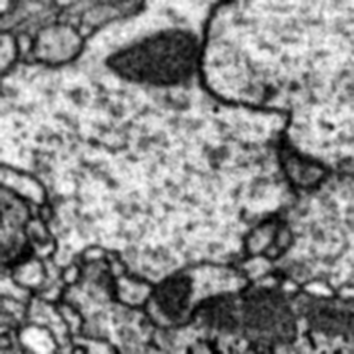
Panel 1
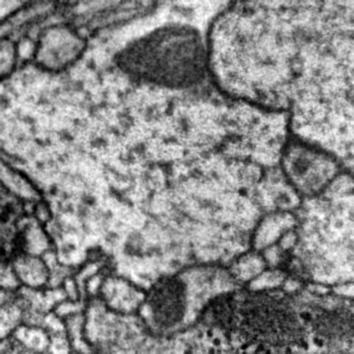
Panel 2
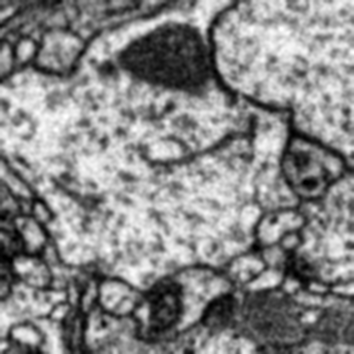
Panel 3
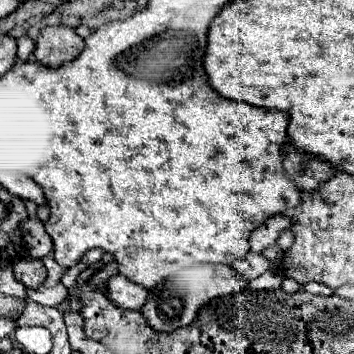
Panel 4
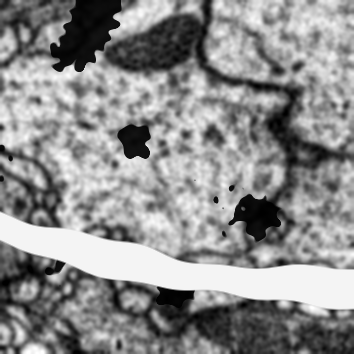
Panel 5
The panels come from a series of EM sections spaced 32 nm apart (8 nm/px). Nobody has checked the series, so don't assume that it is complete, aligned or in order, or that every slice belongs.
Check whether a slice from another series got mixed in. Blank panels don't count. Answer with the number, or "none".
none

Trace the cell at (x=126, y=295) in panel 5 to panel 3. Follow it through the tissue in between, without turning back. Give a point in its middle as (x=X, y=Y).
(x=116, y=297)

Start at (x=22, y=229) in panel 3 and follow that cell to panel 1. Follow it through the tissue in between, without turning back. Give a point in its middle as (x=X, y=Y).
(x=41, y=244)

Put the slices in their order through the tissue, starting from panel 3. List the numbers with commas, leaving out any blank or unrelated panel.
3, 2, 4, 1, 5

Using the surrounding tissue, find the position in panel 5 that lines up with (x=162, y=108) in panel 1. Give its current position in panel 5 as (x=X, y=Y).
(x=165, y=91)

